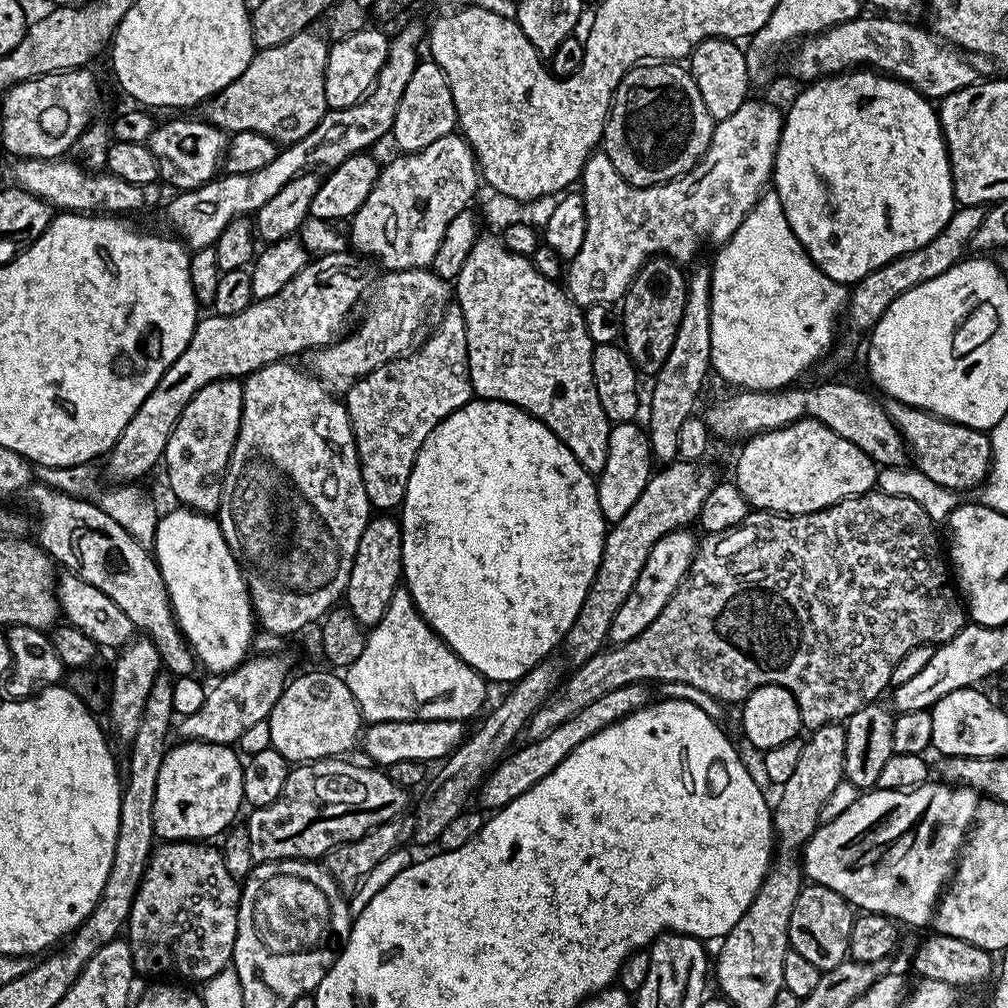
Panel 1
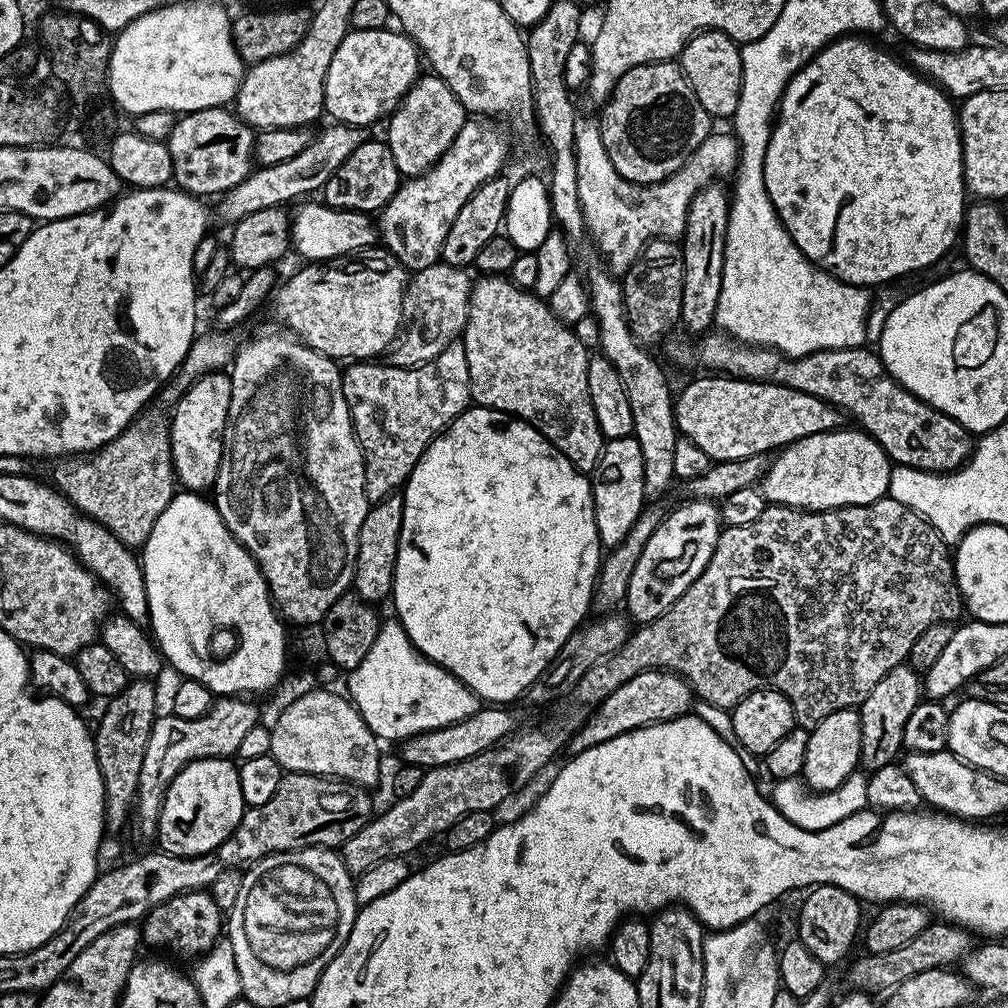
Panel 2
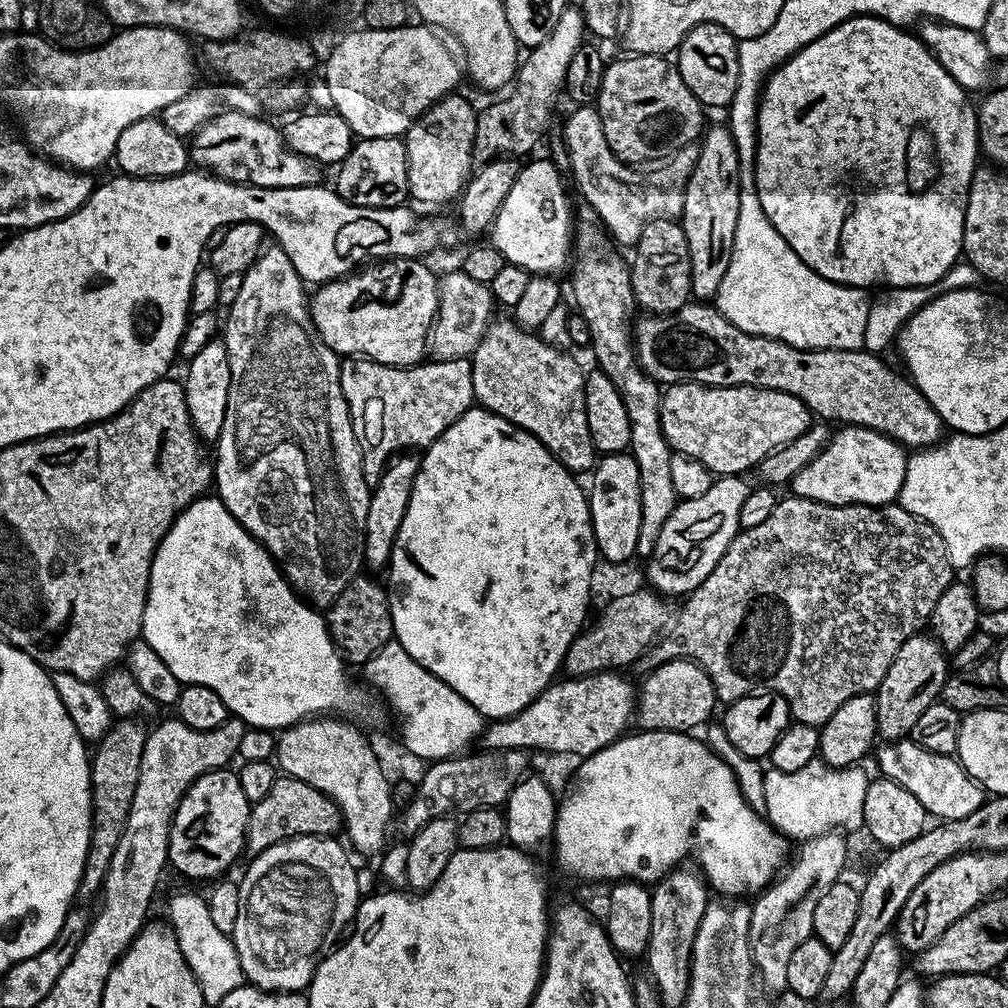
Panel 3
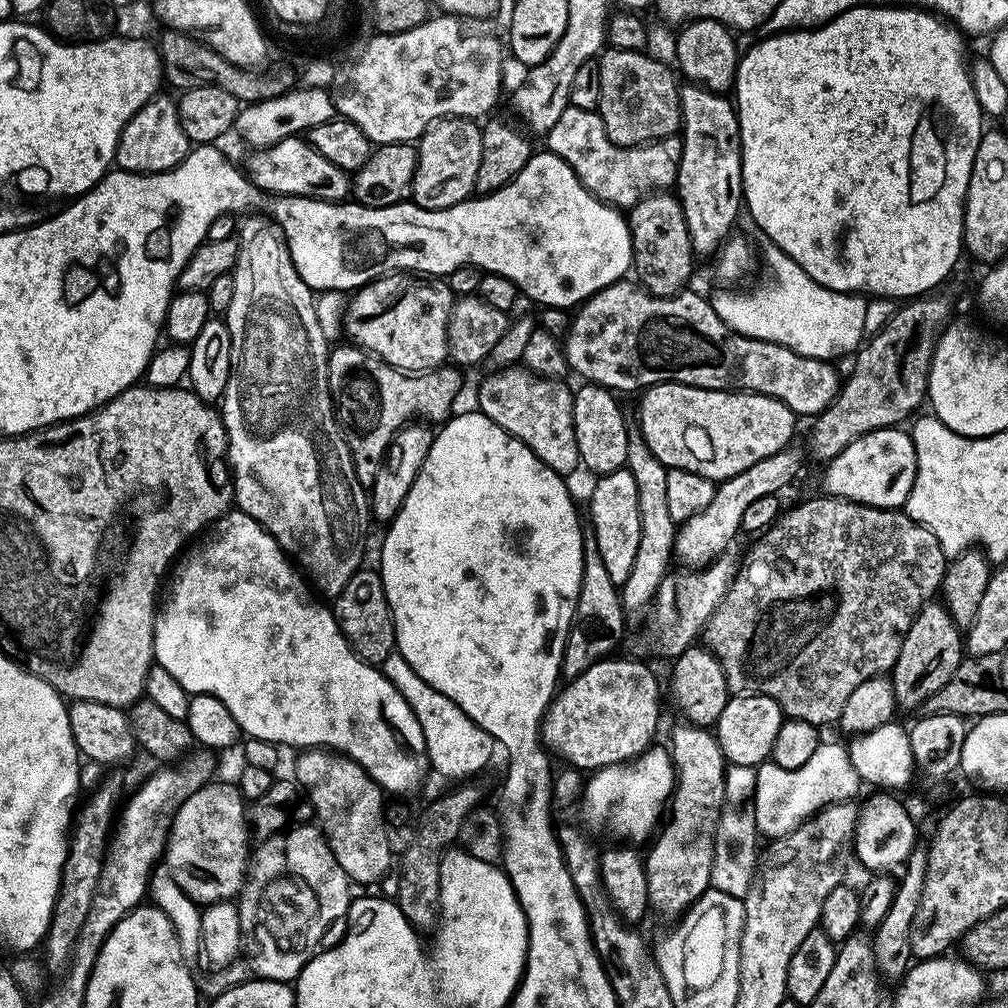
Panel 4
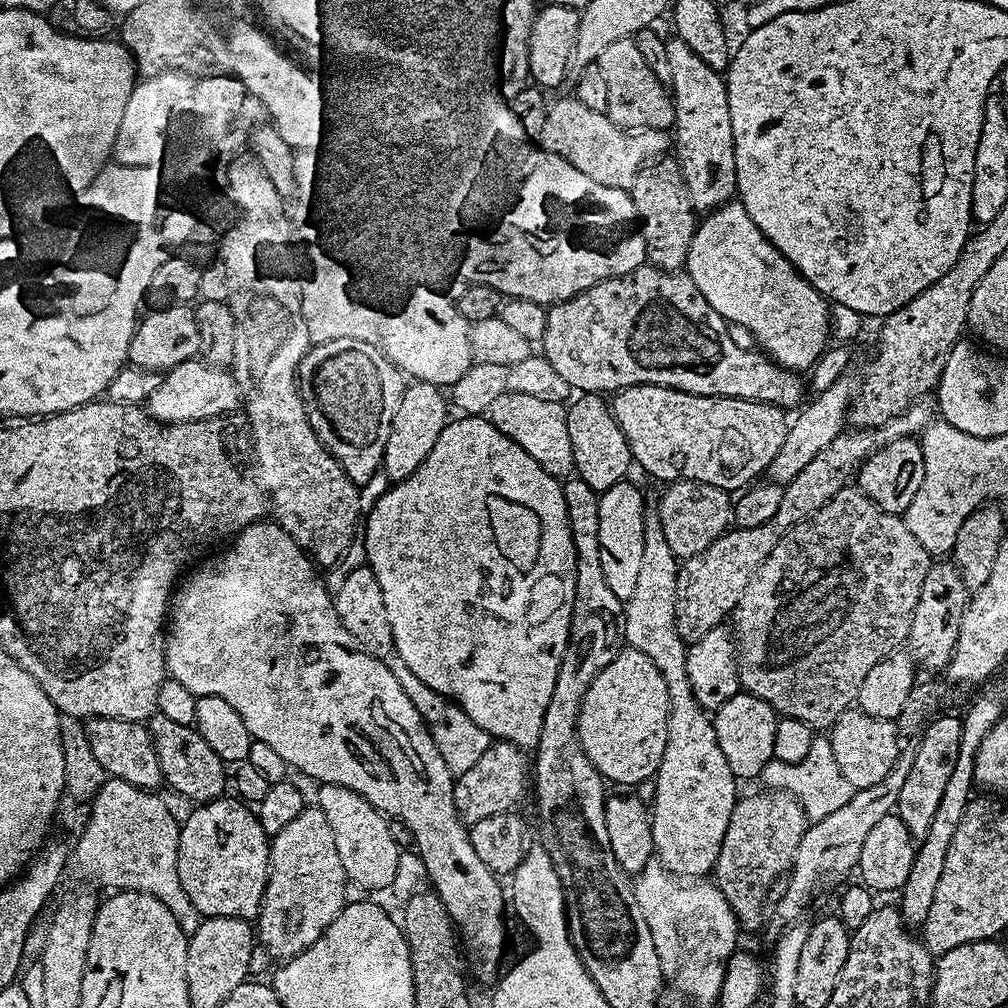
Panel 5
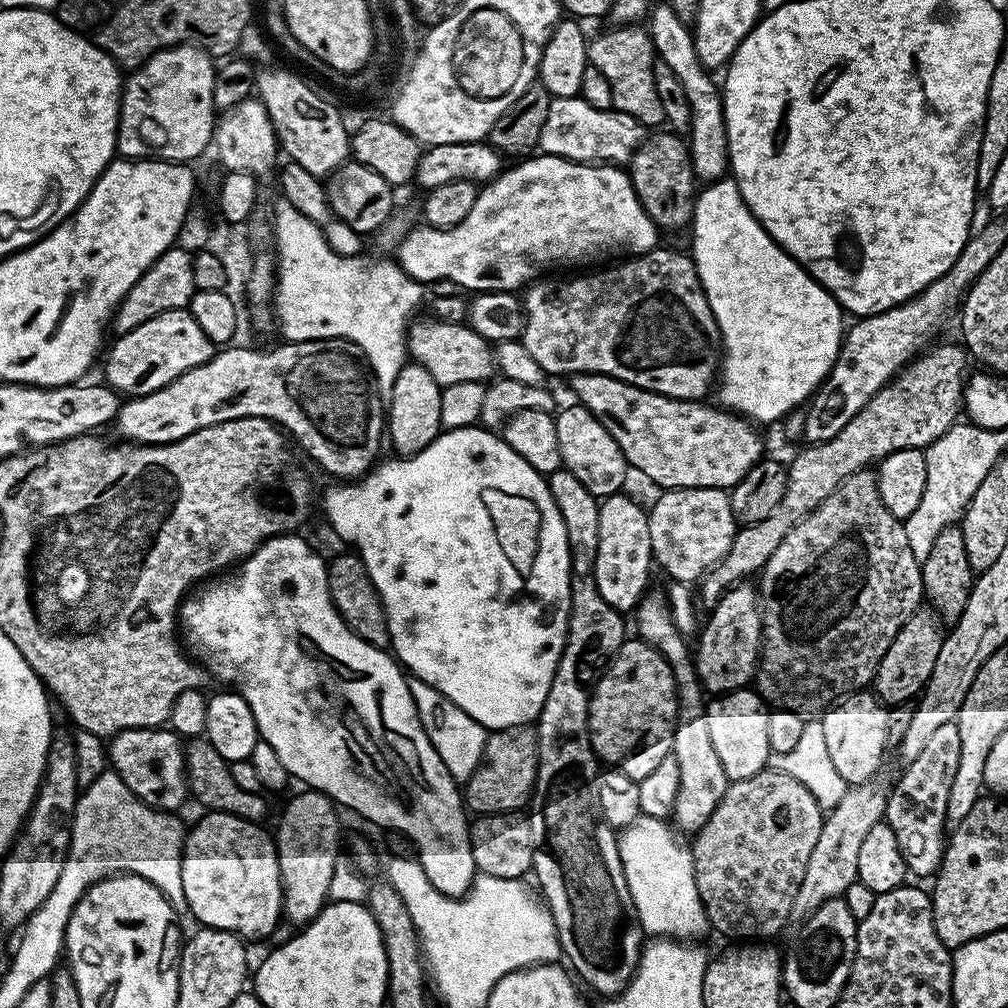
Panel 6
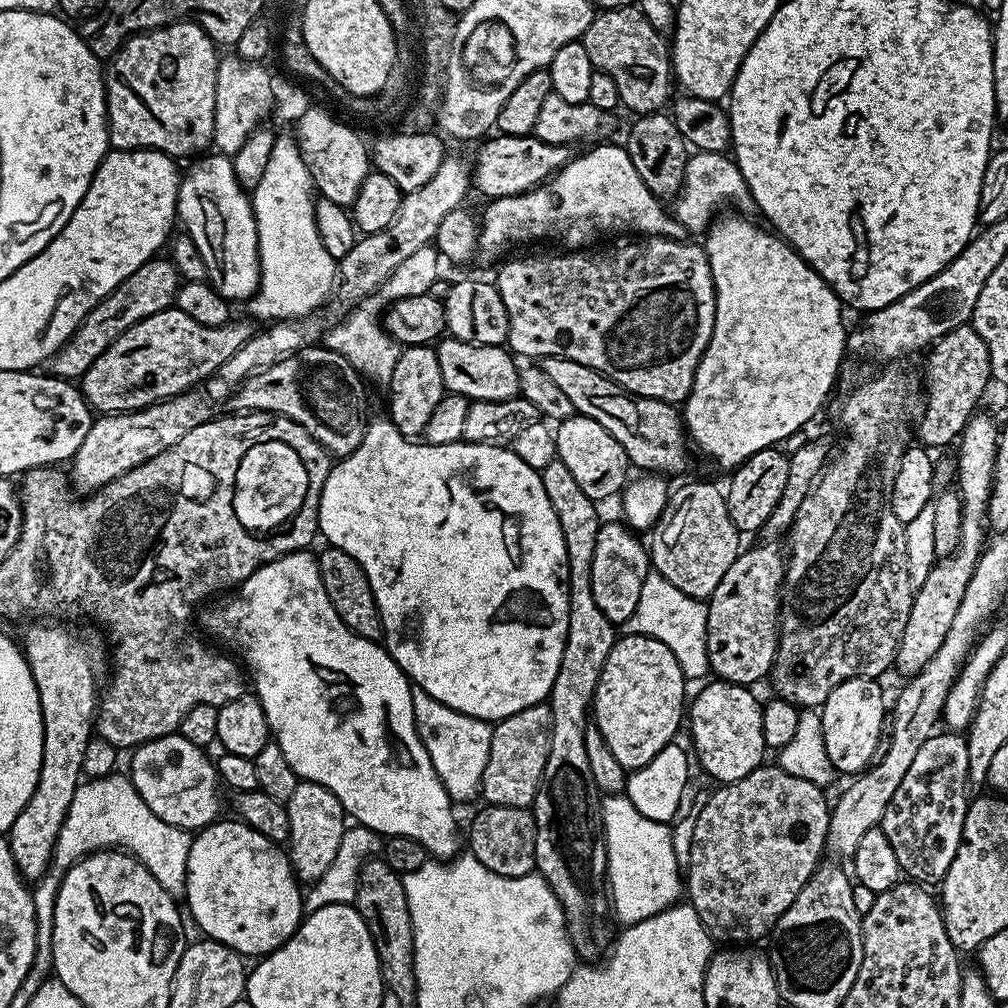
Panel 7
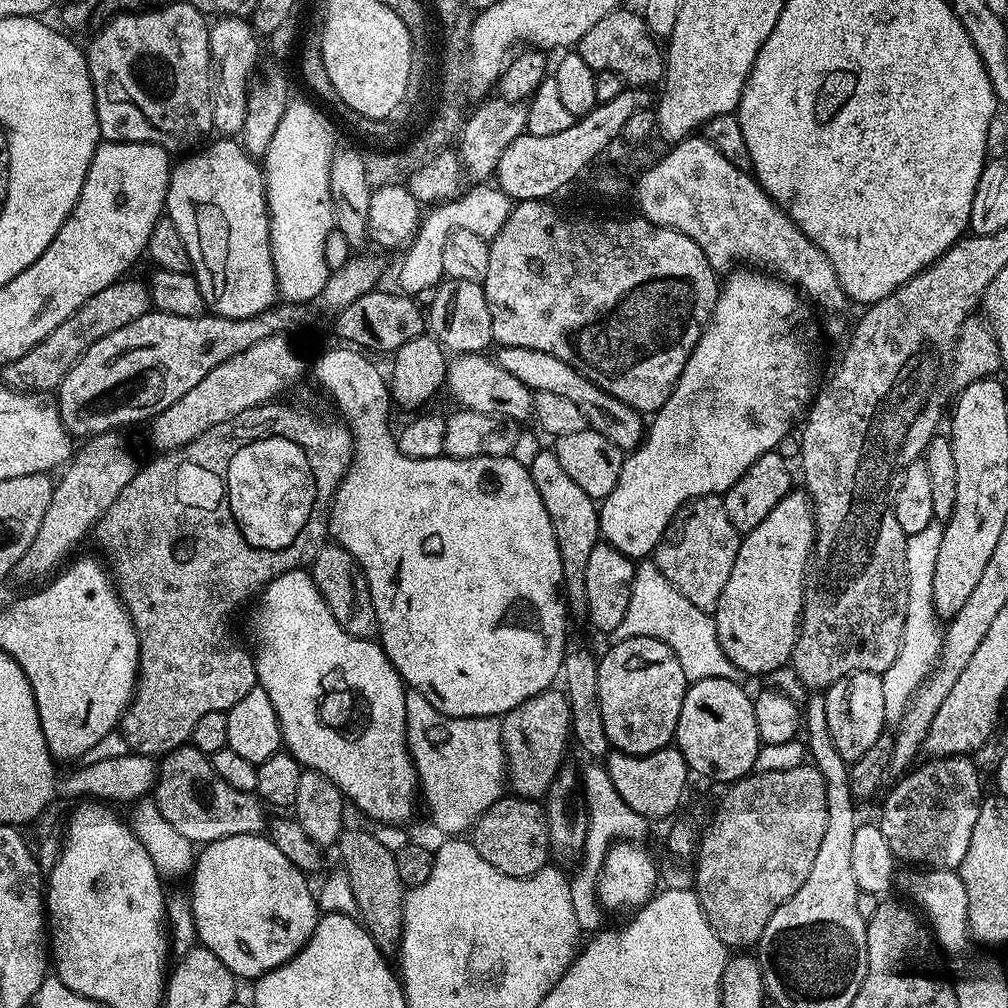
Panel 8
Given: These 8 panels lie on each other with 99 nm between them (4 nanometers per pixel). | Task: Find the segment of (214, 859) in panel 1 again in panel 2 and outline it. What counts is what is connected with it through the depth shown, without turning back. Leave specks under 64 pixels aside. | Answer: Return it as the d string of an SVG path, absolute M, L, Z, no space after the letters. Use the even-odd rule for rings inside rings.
M211 891L183 892L159 904L142 921L142 940L152 948L165 948L176 956L199 958L209 952L222 936L222 911Z

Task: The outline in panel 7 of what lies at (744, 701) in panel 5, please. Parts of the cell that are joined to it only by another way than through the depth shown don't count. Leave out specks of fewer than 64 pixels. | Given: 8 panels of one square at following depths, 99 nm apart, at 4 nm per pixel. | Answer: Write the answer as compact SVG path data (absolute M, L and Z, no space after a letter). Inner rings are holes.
M716 678L713 684L705 683L696 697L691 697L686 712L686 724L692 727L692 744L700 764L720 784L729 784L738 778L746 778L755 768L761 767L760 760L766 753L762 734L762 704L756 701L751 687L728 684Z

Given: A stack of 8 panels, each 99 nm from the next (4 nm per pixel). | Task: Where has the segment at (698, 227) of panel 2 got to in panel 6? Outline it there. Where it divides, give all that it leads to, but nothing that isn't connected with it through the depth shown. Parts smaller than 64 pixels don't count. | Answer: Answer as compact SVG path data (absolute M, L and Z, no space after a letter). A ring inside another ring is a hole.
M666 2L655 3L646 18L646 27L661 63L670 67L686 91L691 108L691 126L686 133L688 153L697 181L719 180L729 171L728 135L724 124L724 106L721 91L711 78L713 76L698 58L693 31L678 18Z

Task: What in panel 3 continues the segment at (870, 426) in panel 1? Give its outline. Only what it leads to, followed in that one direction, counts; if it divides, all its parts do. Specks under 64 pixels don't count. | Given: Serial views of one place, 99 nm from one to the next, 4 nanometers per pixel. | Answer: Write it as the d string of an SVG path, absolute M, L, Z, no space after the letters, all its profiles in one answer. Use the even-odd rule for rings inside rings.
M681 382L667 385L660 397L662 434L673 453L681 452L702 461L717 477L738 476L747 473L747 468L755 469L775 448L794 442L794 438L801 436L813 423L813 413L801 400L794 398L794 394L751 388L745 384L737 388L710 388L703 384Z

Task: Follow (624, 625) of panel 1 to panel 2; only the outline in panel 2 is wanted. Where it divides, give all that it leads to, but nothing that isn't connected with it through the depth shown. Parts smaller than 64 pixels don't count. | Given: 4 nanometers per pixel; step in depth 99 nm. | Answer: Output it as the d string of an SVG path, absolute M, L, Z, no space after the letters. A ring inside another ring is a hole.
M692 498L687 502L689 504L674 509L669 516L667 513L661 519L654 534L650 534L650 542L646 542L646 550L642 550L638 558L638 566L634 566L634 574L630 574L630 586L624 604L627 615L637 625L648 624L670 610L670 606L674 606L674 602L686 594L698 574L702 574L714 554L722 531L719 507L703 498Z

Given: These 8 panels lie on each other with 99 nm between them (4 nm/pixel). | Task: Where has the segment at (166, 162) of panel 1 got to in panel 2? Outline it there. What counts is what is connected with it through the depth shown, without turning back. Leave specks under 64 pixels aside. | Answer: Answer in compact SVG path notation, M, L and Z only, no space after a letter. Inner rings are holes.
M227 107L183 113L177 119L166 143L172 158L175 187L191 196L219 197L238 186L238 182L242 182L254 171L256 132Z

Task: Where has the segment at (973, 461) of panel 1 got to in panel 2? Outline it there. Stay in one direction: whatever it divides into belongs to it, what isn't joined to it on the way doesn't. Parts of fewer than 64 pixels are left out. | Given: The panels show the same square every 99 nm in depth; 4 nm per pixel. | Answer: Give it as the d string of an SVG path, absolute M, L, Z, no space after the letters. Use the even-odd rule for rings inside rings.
M709 330L703 333L697 339L700 341L693 348L690 341L683 340L682 337L676 335L669 335L662 345L662 351L668 355L670 363L688 364L692 360L693 352L697 362L704 367L701 369L705 373L735 376L741 380L762 380L769 384L784 384L788 388L802 390L802 394L814 394L835 408L839 408L841 413L848 415L849 412L860 423L857 425L878 441L893 465L910 466L917 468L919 472L952 472L954 469L962 467L972 457L973 433L942 410L938 410L934 406L922 402L914 394L910 394L910 390L903 388L888 373L879 355L875 351L867 352L867 347L831 348L809 356L789 358L774 348L761 348L755 344L745 344L737 340L735 336L729 336L723 330Z

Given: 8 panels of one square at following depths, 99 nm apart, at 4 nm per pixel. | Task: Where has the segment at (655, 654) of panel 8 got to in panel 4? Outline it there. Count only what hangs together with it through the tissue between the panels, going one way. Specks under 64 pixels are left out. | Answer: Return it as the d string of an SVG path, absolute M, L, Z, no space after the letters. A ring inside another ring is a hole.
M605 658L600 660L594 666L590 666L582 674L578 674L573 680L567 681L553 696L551 704L548 706L548 711L545 712L543 721L540 725L540 735L542 743L553 757L561 756L564 762L567 762L571 767L577 770L595 770L605 768L611 764L624 764L627 760L632 760L636 756L640 756L647 748L653 747L656 736L656 727L660 724L660 692L662 696L662 684L656 681L656 676L643 664L640 660L616 660L617 658Z

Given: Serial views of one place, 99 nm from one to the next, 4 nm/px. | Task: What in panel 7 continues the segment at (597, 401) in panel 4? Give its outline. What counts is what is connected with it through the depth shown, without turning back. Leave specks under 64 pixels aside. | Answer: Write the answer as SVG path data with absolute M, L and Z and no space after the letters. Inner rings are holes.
M573 414L555 425L556 433L556 455L566 462L570 474L578 486L589 498L597 502L608 500L611 496L619 497L623 493L625 484L630 479L630 465L626 450L618 446L618 438L610 434L610 430L598 426L594 418L586 418L579 414Z

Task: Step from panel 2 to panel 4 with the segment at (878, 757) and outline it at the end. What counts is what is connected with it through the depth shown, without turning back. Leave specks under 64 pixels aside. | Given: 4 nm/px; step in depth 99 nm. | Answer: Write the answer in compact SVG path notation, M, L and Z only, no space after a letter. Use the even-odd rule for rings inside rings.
M929 602L922 605L904 636L896 664L890 673L897 709L919 709L930 698L930 694L942 690L942 686L950 682L950 674L958 670L961 659L962 632L950 618L943 603Z

